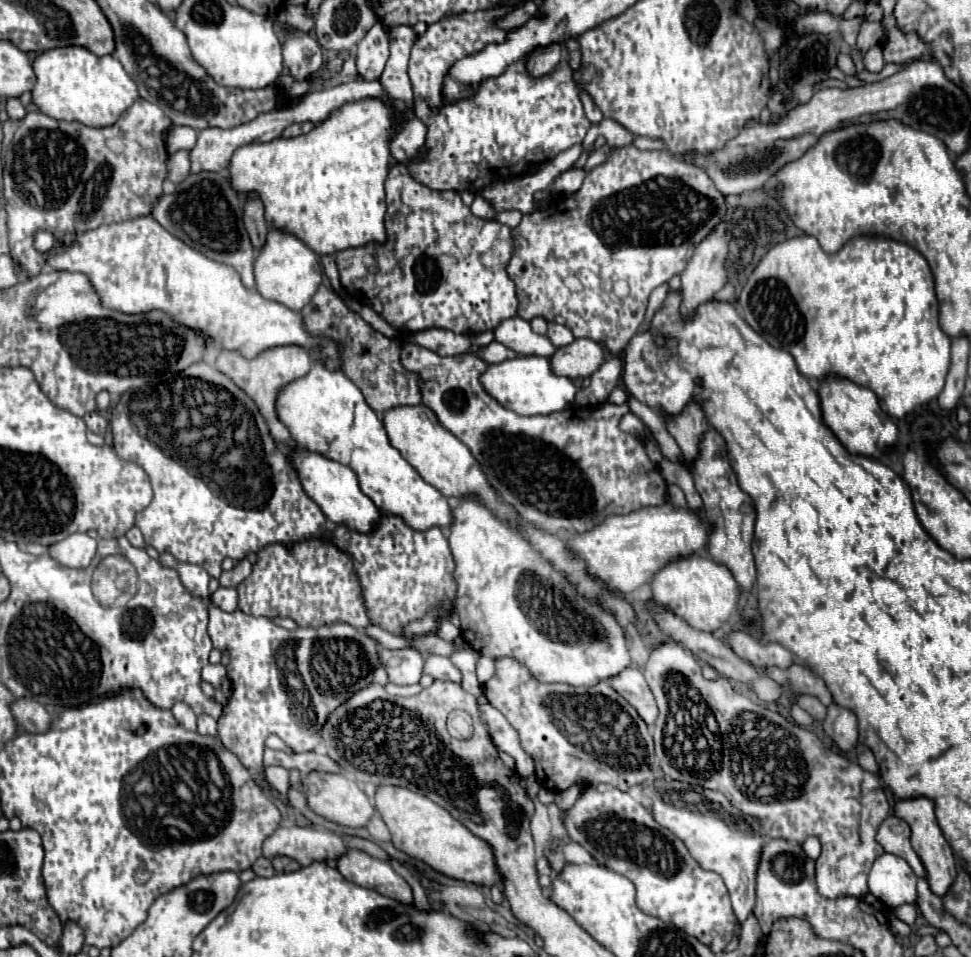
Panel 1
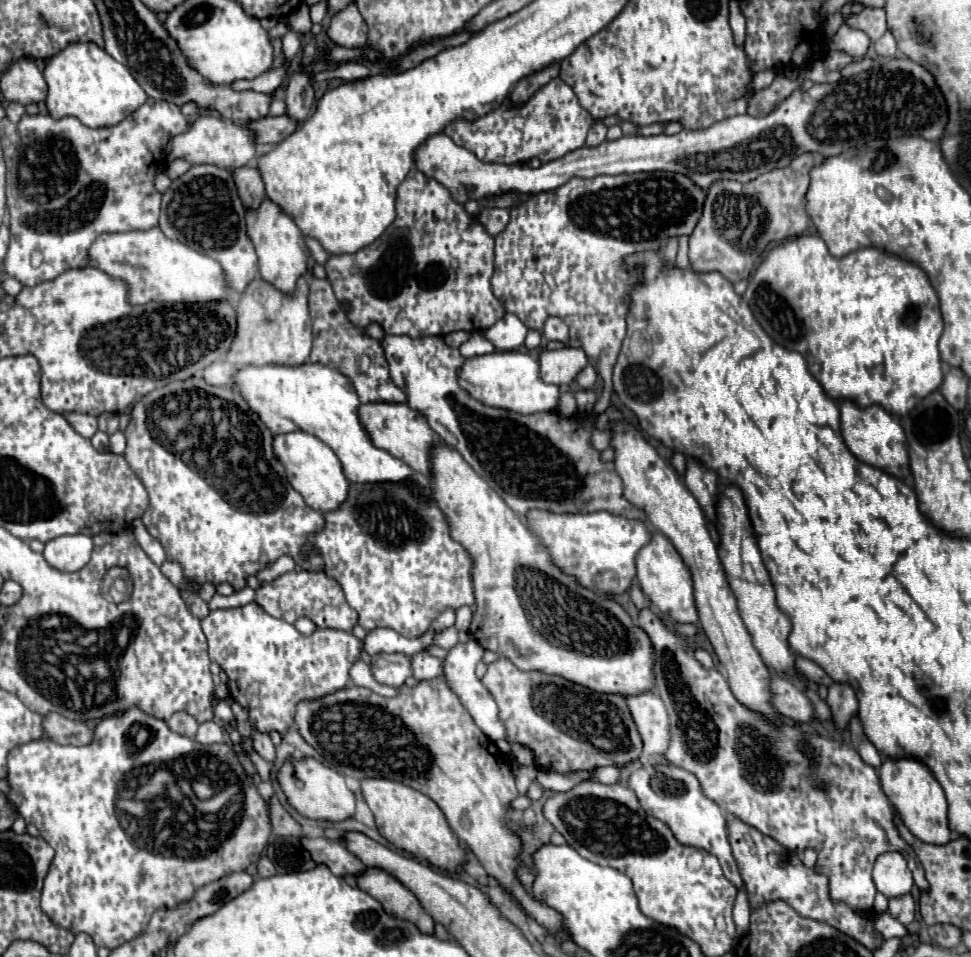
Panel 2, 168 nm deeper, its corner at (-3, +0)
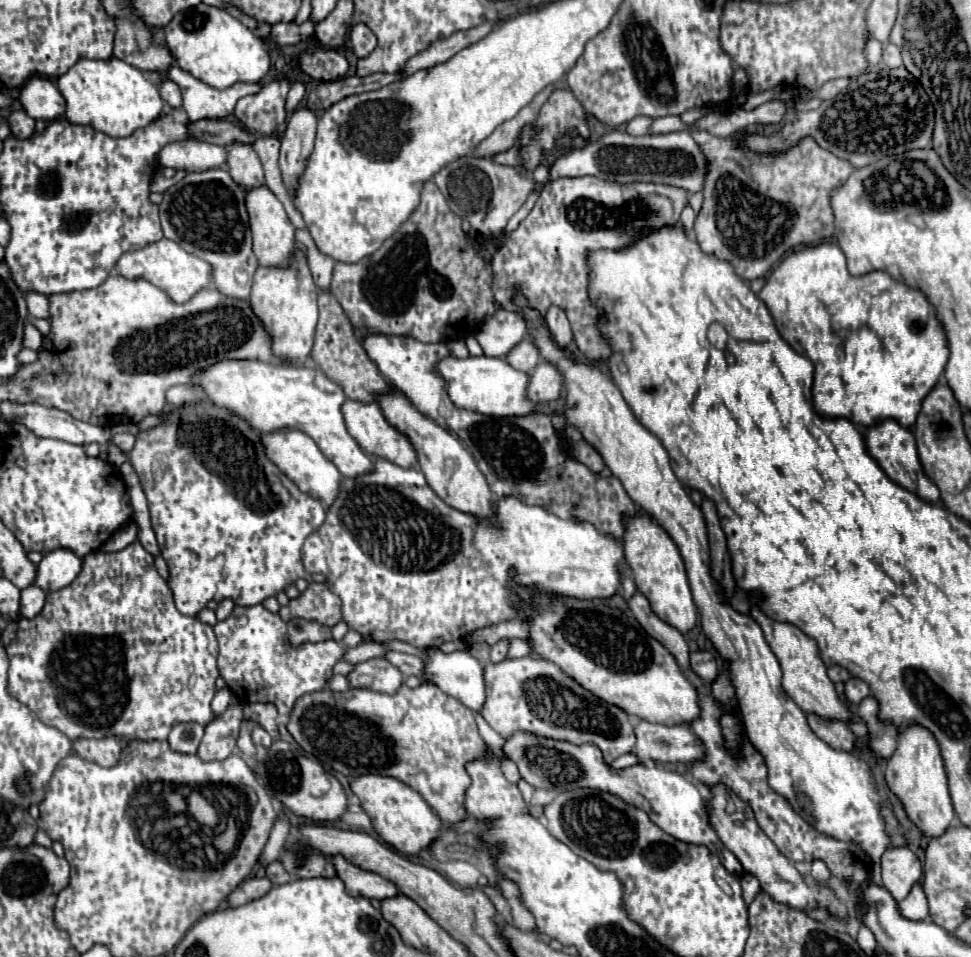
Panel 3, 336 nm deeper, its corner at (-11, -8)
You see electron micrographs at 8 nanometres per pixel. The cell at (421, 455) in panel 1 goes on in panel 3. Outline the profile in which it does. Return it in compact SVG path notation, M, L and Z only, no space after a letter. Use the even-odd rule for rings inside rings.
M346 399L344 405L342 405L342 413L344 413L344 421L348 425L348 433L352 433L354 441L370 455L378 455L378 457L384 457L400 467L412 467L416 465L416 453L410 445L410 441L398 433L382 415L380 407L376 403L360 403L360 401L352 401L352 399Z

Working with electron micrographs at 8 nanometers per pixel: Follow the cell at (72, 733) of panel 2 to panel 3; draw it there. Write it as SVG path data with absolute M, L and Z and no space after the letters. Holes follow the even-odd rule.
M114 737L78 739L78 741L74 741L72 749L82 759L94 761L94 763L98 763L102 767L116 765L116 761L120 761L120 753L122 753L122 745Z

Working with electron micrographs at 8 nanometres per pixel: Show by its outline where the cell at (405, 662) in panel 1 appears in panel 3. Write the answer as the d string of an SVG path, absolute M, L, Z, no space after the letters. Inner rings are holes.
M374 657L372 661L356 663L354 669L348 673L350 687L366 687L388 695L394 695L402 681L402 673L384 657Z

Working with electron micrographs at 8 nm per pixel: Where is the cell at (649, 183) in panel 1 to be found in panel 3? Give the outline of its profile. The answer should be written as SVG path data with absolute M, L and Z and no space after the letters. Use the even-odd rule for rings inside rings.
M558 177L544 185L534 209L528 217L518 225L518 229L510 235L506 245L496 251L492 257L492 293L494 299L510 311L518 311L516 303L512 301L512 287L520 287L520 291L528 297L530 305L546 315L550 303L562 307L568 315L572 325L576 345L586 355L588 361L608 359L610 347L598 333L598 315L600 311L592 307L588 301L588 263L586 251L592 249L620 249L632 243L642 229L658 229L662 225L676 225L684 205L688 203L688 193L678 187L670 185L656 185L656 183L616 183L604 181L598 177Z

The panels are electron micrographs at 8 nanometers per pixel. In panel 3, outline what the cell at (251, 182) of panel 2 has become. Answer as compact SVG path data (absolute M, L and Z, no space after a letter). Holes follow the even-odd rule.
M228 145L228 171L232 179L244 187L260 187L264 185L262 163L252 145Z

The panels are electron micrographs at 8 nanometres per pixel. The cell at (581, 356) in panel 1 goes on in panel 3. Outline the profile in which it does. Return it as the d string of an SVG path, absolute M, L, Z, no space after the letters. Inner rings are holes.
M542 361L530 373L528 381L528 397L536 403L548 403L560 397L560 373L554 365Z

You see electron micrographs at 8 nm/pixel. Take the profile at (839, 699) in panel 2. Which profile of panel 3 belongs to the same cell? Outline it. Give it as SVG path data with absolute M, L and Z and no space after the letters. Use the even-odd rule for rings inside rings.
M850 677L846 681L846 699L850 703L860 703L868 695L870 695L870 687L868 687L866 681L862 681L858 677Z

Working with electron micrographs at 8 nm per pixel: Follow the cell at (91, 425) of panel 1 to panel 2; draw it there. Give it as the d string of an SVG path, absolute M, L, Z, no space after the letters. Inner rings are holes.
M64 413L64 417L70 421L70 425L82 437L92 437L98 431L98 421L96 421L94 415L86 415L86 413Z

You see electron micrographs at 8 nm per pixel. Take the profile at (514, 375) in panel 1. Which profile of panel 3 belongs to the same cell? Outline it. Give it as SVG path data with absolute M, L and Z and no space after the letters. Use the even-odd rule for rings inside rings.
M444 357L444 361L436 363L436 373L444 377L448 395L452 403L466 411L476 411L492 417L512 417L512 415L528 415L534 411L536 403L526 397L526 387L530 375L510 367L504 359L498 357Z

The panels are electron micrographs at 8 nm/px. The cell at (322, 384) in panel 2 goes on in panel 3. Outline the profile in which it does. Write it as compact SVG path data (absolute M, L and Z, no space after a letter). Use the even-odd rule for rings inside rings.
M216 361L198 373L196 385L200 385L206 397L224 409L232 409L238 417L244 417L258 433L270 433L284 427L296 427L310 435L318 449L328 457L344 477L358 477L372 469L372 459L350 437L342 417L342 403L346 401L340 385L332 383L316 367L294 365L270 365L264 361Z

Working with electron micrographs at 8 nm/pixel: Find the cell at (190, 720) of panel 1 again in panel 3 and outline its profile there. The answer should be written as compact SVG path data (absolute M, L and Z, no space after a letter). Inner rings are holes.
M180 723L180 725L172 727L172 731L168 735L168 745L176 753L194 755L196 749L198 749L198 745L200 745L202 735L204 735L204 727L202 725Z

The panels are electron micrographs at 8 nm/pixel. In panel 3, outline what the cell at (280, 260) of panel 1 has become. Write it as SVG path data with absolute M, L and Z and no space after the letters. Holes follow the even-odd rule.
M262 185L260 189L248 189L246 191L246 209L250 217L250 229L254 237L254 253L264 267L288 267L290 253L296 247L294 239L294 225L290 223L284 205L276 199L276 195Z

